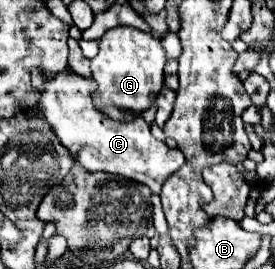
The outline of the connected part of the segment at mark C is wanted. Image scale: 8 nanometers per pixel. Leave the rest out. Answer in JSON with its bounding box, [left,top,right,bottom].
[32,69,184,195]

